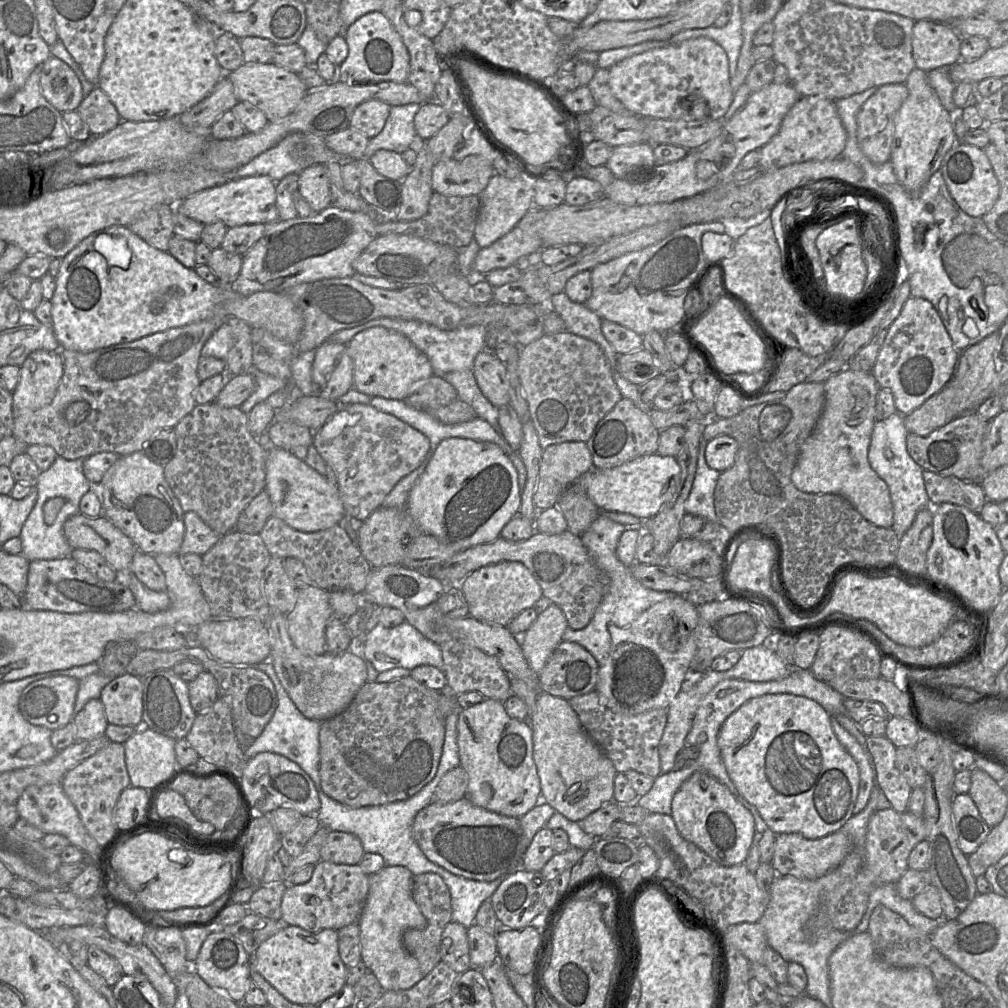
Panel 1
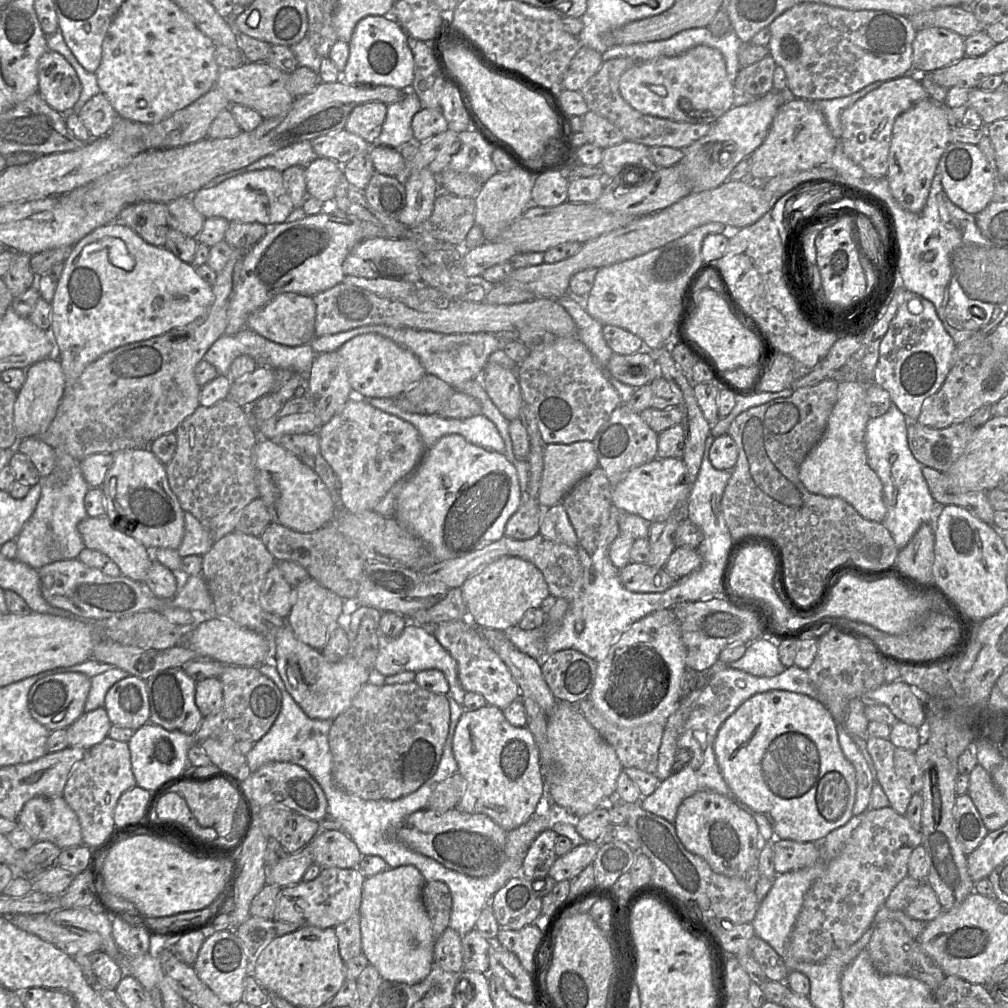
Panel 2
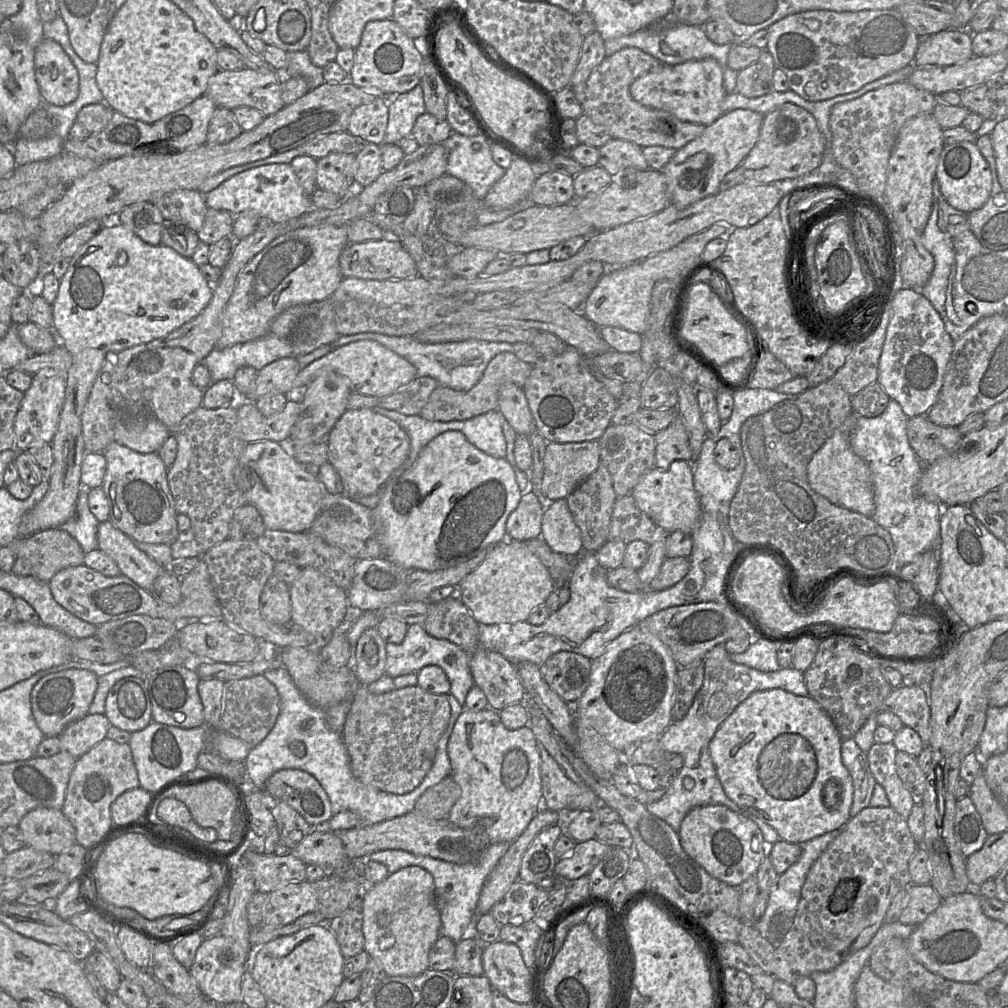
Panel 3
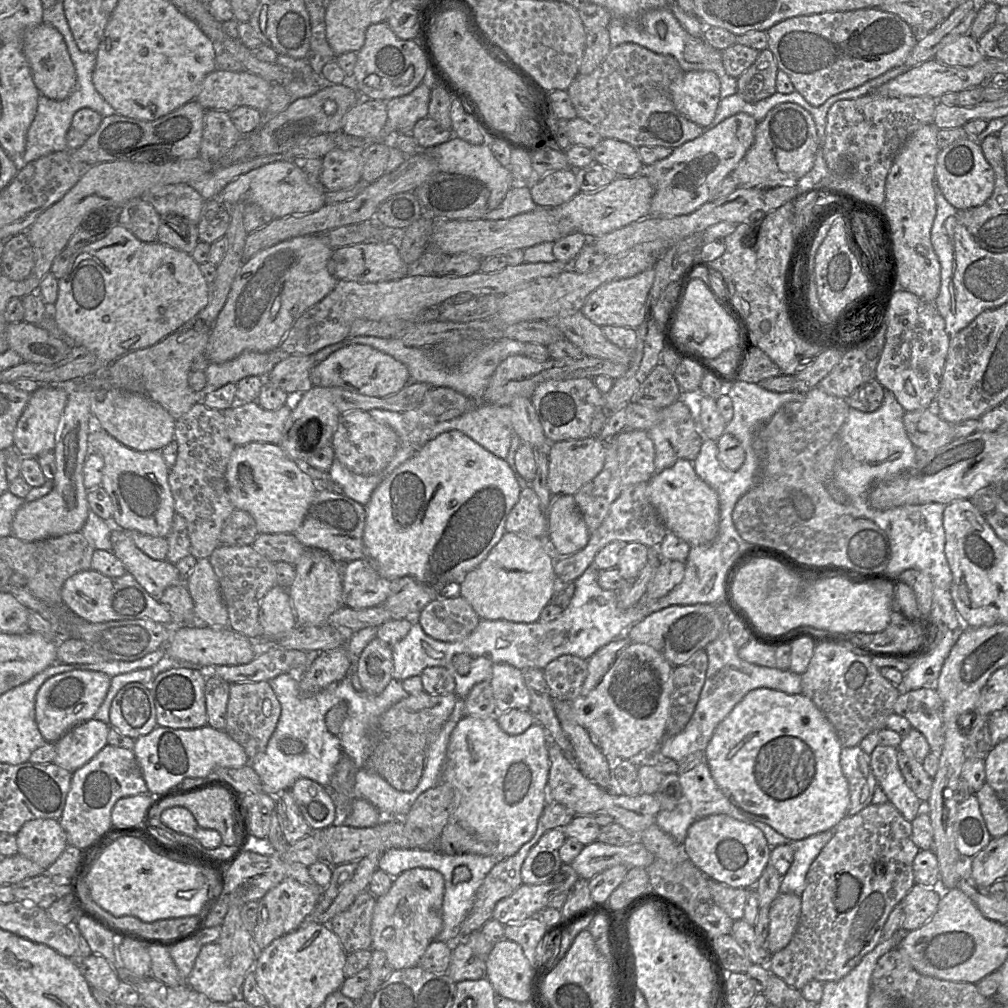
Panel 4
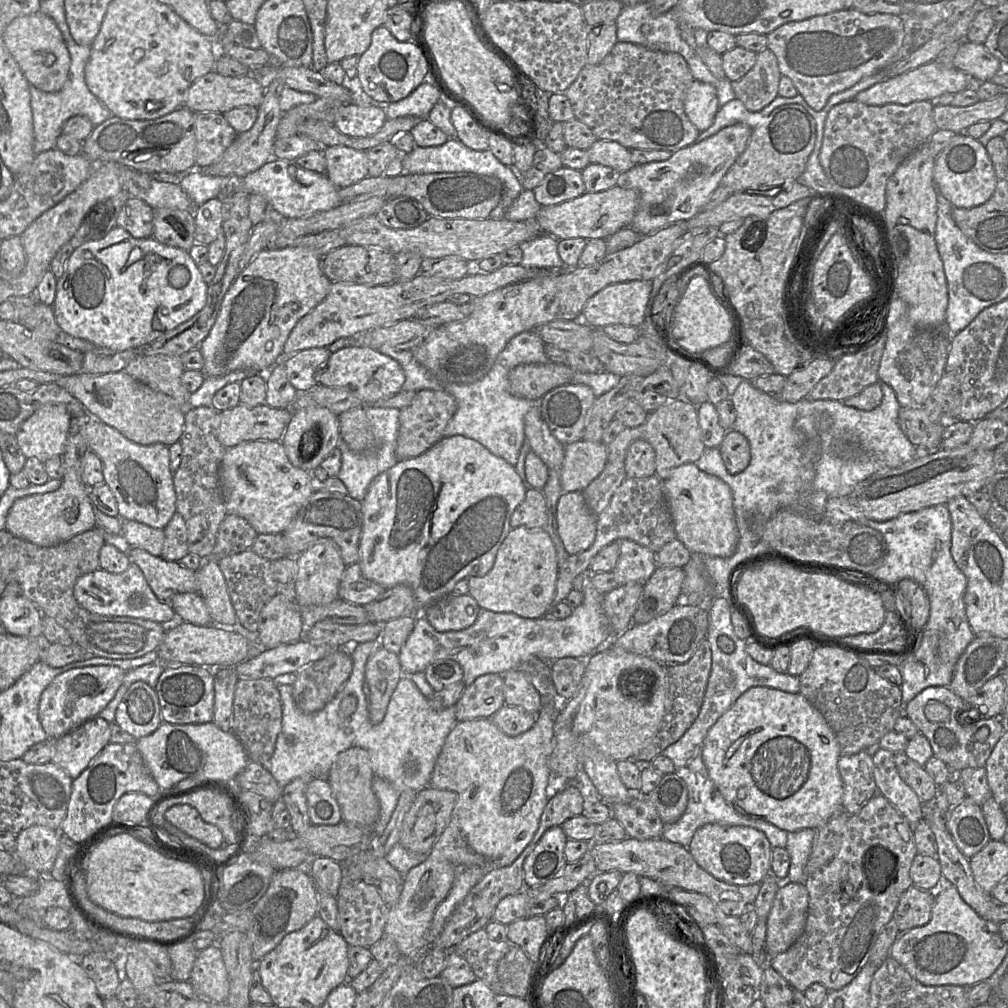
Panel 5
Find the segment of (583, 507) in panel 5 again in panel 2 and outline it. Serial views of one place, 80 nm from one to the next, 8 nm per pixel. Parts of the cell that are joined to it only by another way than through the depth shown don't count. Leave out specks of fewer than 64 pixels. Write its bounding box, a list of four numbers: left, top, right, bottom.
[539,502,579,548]

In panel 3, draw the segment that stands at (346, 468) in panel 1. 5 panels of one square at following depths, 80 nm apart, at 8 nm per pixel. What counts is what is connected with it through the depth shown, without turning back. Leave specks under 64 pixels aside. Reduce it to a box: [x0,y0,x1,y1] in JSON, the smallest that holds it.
[326,408,411,498]

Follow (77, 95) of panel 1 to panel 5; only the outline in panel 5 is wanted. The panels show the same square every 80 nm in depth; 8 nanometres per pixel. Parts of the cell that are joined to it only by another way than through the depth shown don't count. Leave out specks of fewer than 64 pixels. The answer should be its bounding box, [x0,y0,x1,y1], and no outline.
[4,11,70,90]

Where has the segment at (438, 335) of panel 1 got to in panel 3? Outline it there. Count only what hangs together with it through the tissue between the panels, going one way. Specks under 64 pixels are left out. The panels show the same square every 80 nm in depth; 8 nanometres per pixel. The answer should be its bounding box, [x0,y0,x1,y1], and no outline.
[332,332,513,391]

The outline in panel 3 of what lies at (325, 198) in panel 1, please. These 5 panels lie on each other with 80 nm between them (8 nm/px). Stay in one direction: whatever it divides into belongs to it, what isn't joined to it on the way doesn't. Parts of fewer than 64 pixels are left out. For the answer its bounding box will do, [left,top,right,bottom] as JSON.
[316,152,356,197]

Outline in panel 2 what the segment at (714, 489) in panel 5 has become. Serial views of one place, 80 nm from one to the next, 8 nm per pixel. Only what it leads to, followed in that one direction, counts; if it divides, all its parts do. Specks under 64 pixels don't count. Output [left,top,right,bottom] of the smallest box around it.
[612,458,692,523]

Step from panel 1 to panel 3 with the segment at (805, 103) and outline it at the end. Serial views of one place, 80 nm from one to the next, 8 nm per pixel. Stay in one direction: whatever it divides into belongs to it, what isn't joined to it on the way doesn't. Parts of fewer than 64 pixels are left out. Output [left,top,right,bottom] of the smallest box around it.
[740,102,825,183]

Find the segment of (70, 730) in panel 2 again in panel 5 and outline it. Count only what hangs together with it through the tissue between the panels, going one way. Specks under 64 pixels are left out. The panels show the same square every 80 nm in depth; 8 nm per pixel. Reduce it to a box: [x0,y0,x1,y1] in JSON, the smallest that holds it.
[51,716,110,780]

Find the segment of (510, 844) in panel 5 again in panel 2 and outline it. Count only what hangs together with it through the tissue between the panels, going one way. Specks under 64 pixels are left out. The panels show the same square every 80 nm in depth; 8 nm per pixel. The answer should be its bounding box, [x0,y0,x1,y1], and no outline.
[359,704,544,985]

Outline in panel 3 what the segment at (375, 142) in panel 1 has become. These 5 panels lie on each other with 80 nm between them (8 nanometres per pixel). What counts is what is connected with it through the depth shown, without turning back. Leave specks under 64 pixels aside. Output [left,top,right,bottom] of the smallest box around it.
[385,84,426,143]

